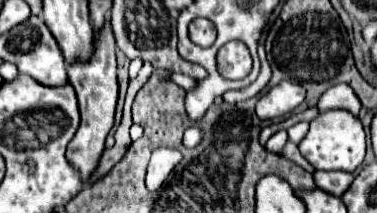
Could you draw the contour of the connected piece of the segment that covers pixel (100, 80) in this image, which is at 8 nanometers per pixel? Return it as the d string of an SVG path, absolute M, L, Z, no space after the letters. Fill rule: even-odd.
M105 24L101 32L95 34L95 54L85 64L73 64L67 66L69 84L75 88L79 98L79 110L81 110L81 126L75 134L75 138L67 146L67 160L77 168L83 186L89 186L91 176L97 168L97 162L105 150L105 138L111 132L115 124L115 106L117 106L117 62L115 62L115 40L111 26Z

